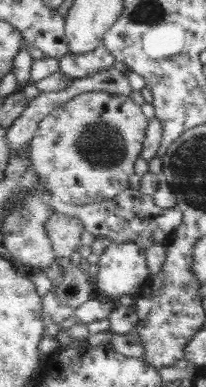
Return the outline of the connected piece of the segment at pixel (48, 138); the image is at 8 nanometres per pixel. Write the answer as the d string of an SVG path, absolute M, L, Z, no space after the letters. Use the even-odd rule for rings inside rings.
M86 92L53 110L30 142L33 166L41 182L62 202L87 205L117 198L129 189L135 162L142 156L150 119L128 95Z

